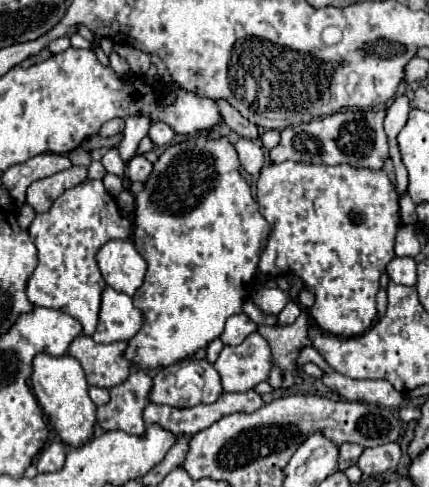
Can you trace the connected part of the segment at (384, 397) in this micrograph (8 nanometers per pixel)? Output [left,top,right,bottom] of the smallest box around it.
[298,347,404,409]

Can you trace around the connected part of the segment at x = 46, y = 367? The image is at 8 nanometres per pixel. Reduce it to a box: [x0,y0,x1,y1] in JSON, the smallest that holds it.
[30,353,96,447]

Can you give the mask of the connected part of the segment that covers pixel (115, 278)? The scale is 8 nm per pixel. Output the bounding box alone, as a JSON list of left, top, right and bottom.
[96,241,146,295]

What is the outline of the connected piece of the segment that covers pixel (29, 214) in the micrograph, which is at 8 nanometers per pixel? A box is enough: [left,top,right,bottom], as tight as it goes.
[18,203,36,231]

